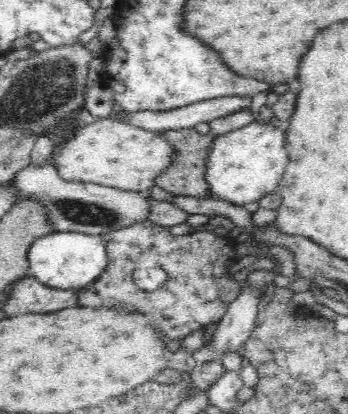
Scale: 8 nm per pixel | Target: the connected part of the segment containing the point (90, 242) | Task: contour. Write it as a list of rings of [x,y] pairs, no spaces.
[[[73,231],[52,232],[36,238],[27,251],[28,275],[58,290],[80,290],[95,282],[108,265],[108,254],[100,236]]]

